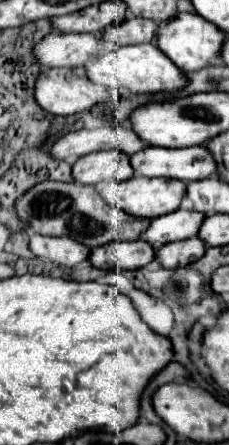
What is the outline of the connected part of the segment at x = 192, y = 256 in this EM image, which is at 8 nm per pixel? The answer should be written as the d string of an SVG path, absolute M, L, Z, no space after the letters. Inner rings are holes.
M190 237L184 241L162 245L160 249L156 249L156 259L166 269L178 269L178 267L186 267L198 261L204 255L204 249L206 245L198 237Z

